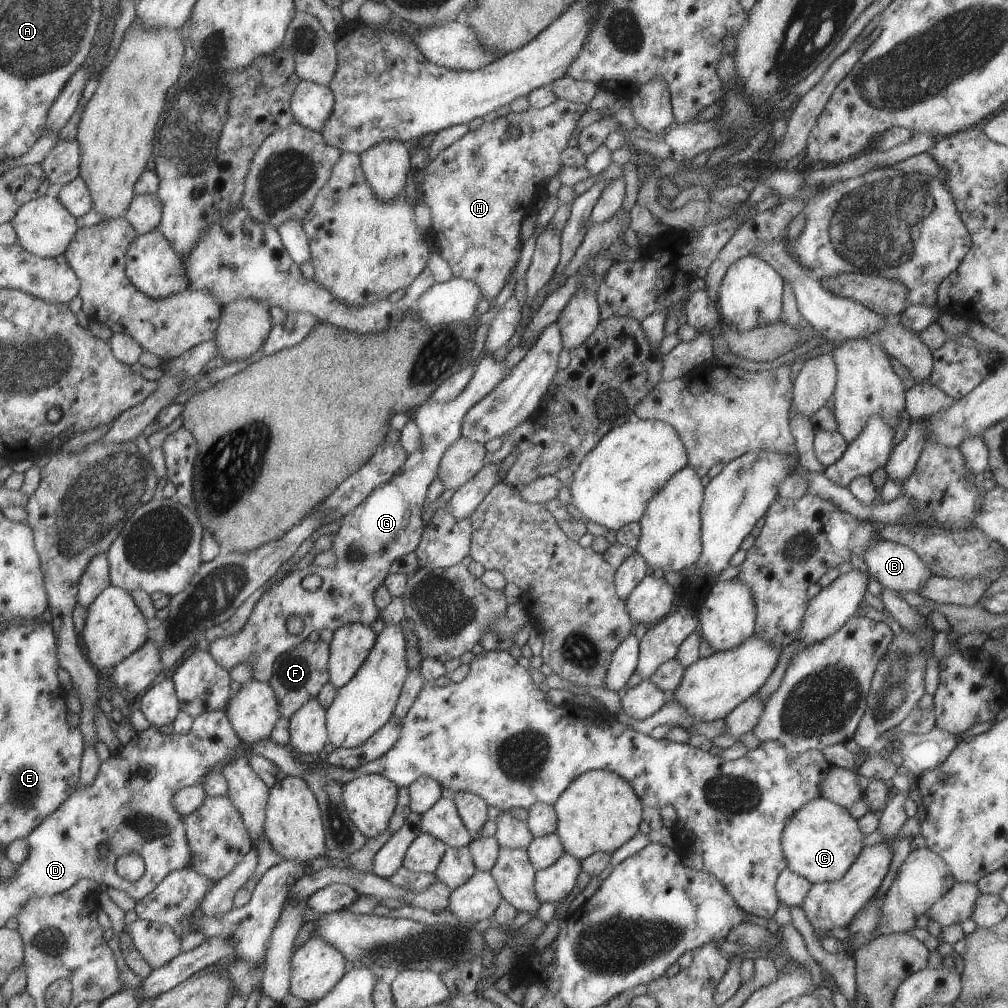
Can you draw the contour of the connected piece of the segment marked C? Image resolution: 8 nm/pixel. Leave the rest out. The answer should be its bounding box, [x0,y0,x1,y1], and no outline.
[780,796,863,884]

